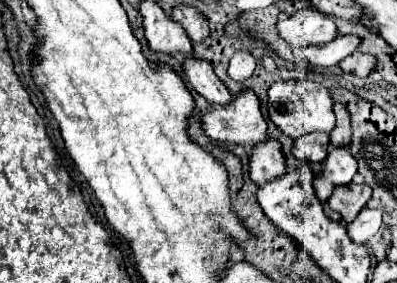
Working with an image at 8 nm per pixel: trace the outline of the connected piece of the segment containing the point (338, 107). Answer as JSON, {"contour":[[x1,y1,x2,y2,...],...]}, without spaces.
{"contour":[[334,103,334,113,336,113,336,127,330,133,330,143,332,147,344,147,350,143,352,129,350,129,350,113,342,103]]}

